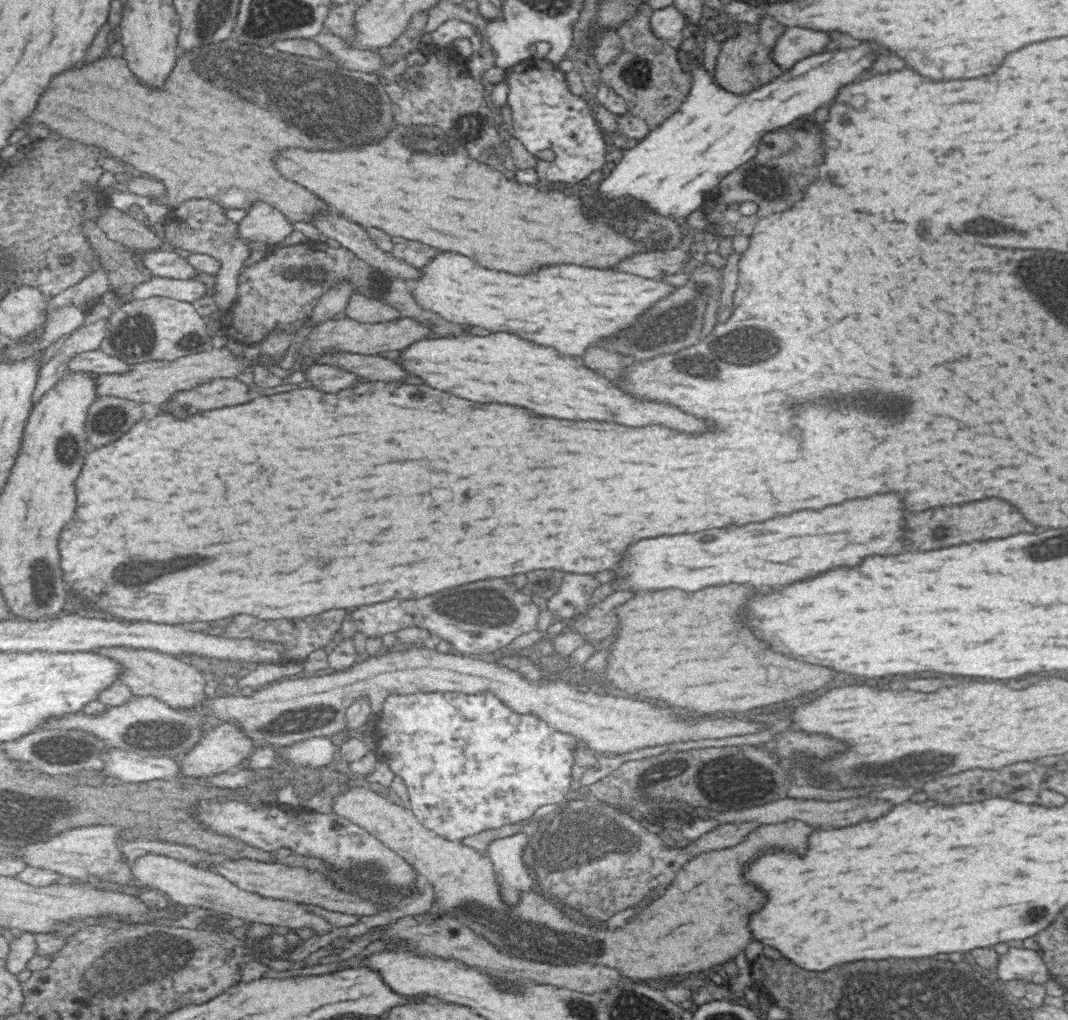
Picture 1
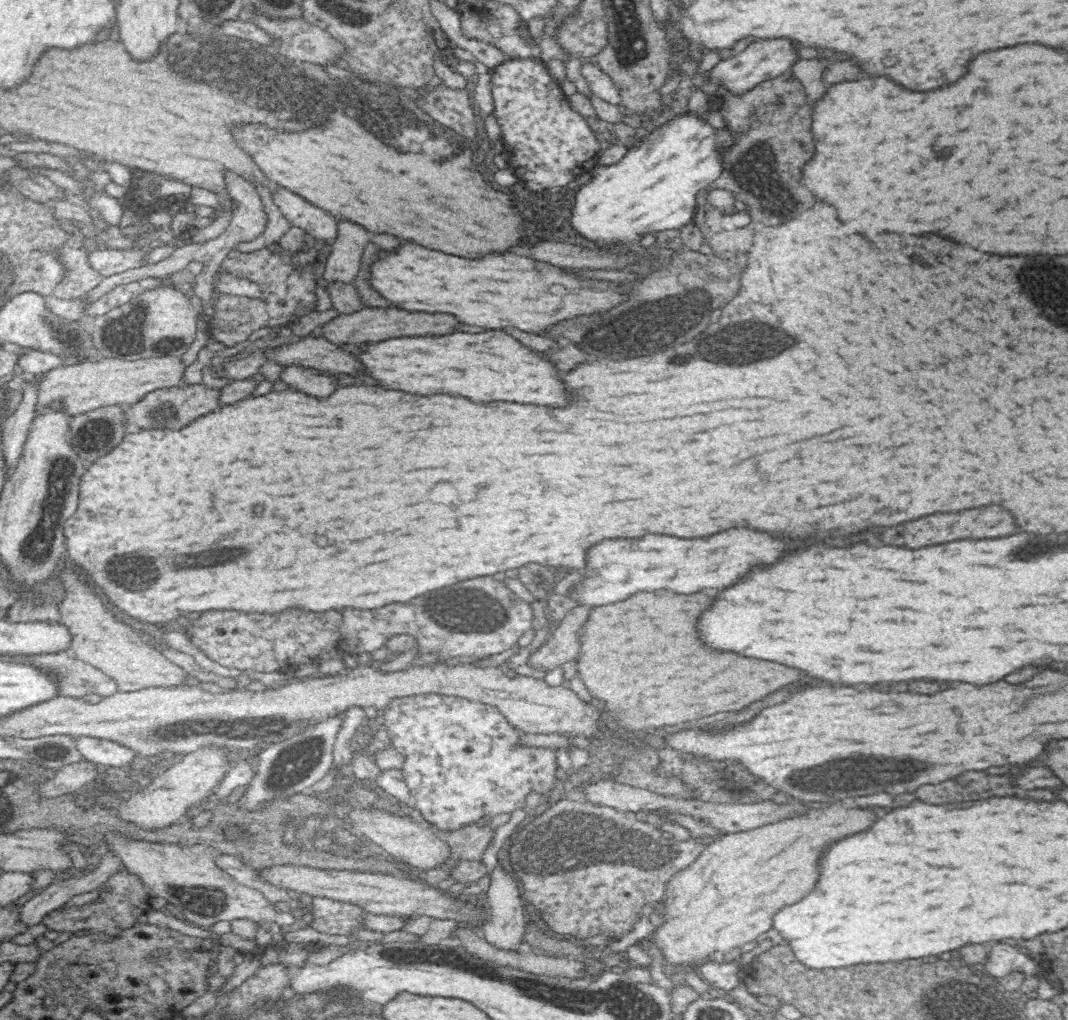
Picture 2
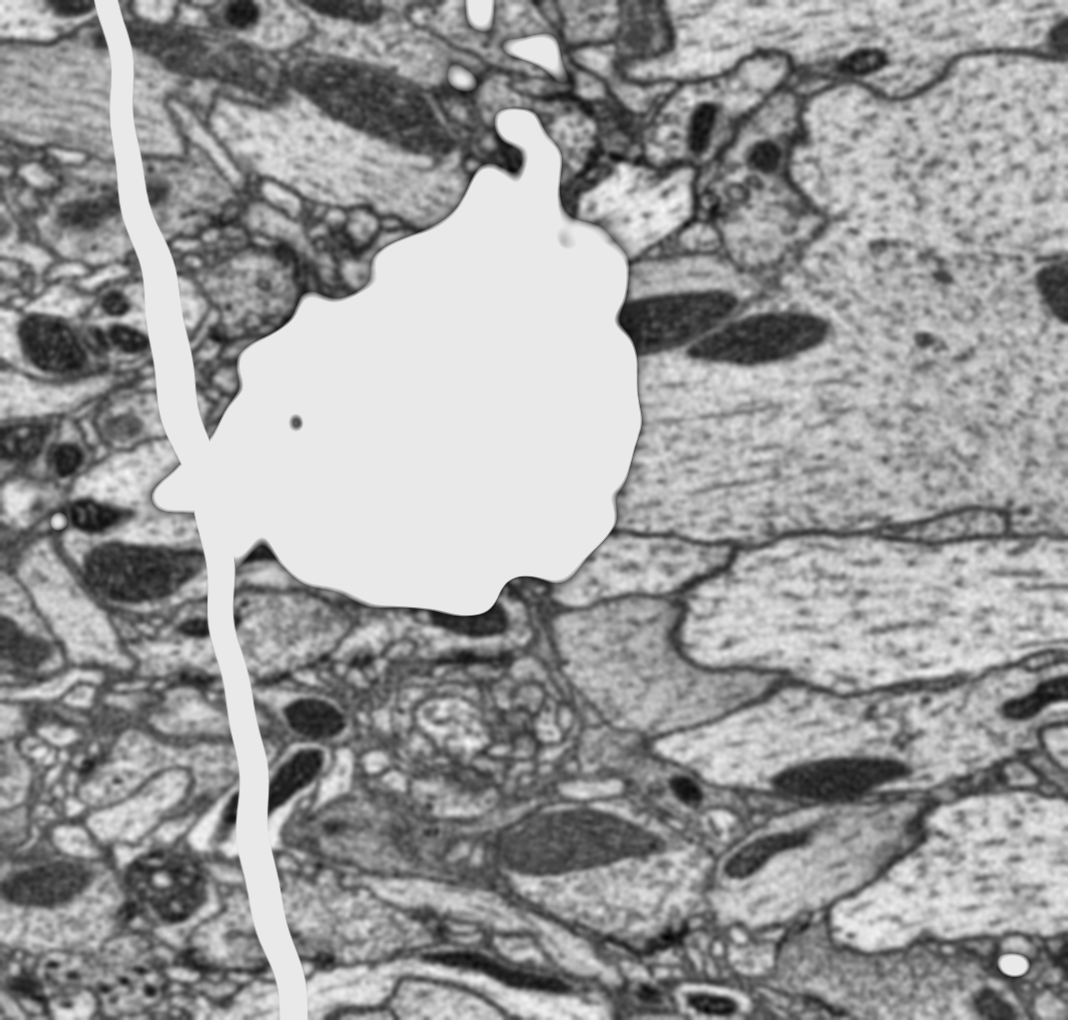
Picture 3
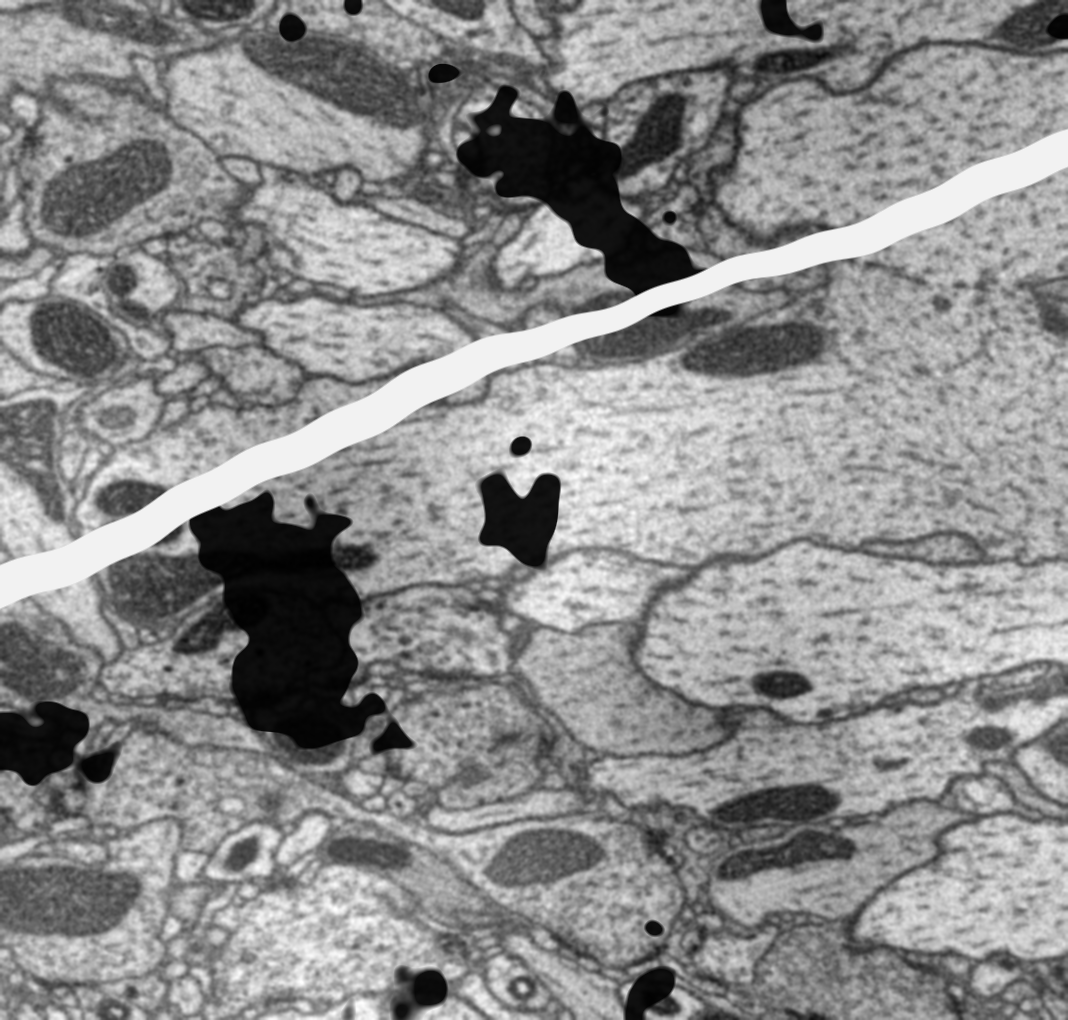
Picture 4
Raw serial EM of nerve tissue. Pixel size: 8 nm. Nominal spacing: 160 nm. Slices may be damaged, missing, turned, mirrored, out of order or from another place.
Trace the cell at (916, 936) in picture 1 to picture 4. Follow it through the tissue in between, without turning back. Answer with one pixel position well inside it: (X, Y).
(1035, 890)

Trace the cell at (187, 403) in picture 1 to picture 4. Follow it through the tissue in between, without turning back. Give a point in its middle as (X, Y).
(123, 416)

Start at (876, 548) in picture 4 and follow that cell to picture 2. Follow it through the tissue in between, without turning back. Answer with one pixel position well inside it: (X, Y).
(994, 522)

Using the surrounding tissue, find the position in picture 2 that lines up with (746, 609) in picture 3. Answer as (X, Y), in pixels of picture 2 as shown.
(737, 611)

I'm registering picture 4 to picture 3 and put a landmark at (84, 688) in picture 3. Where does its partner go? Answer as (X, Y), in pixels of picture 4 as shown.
(106, 705)

